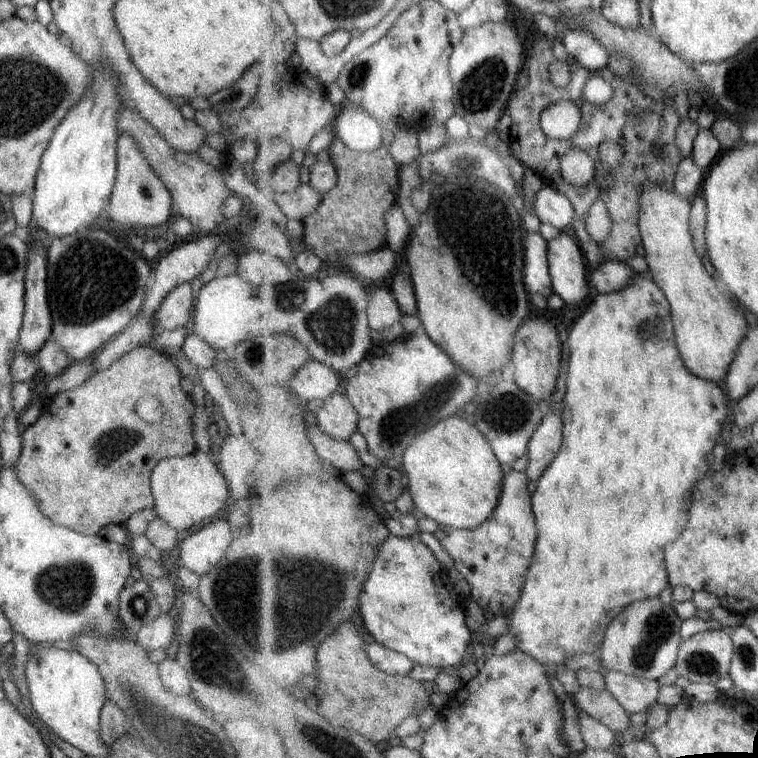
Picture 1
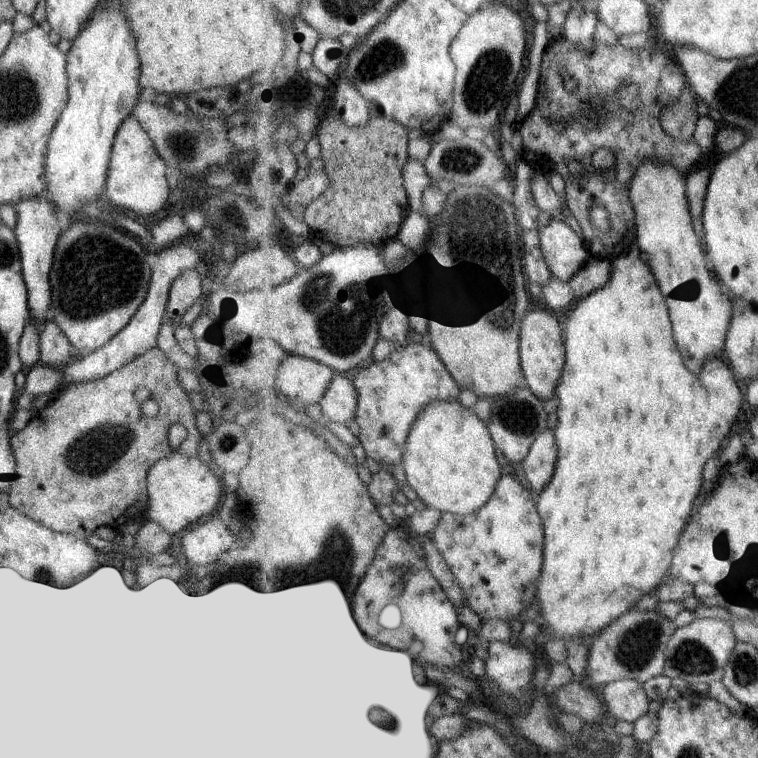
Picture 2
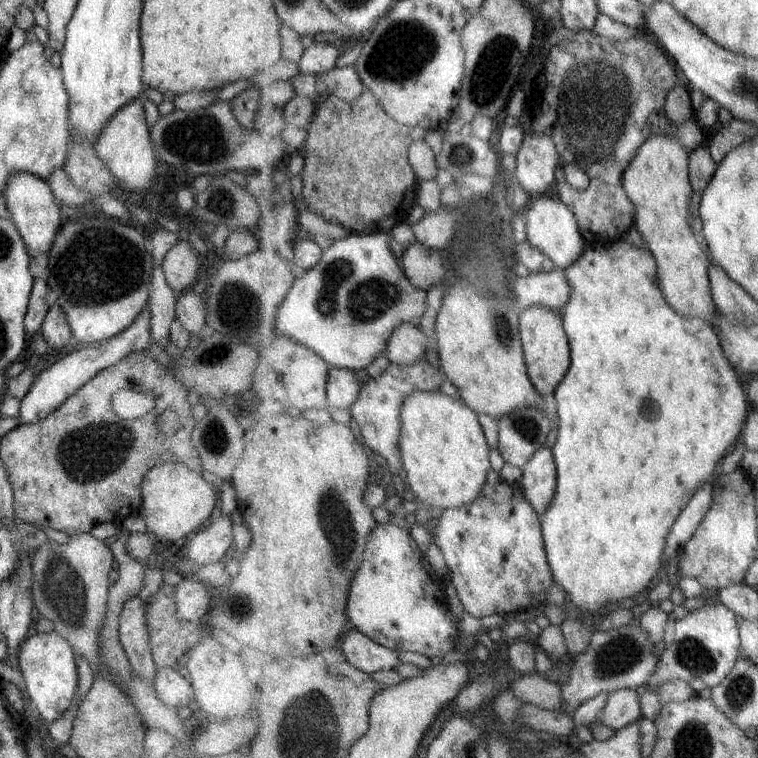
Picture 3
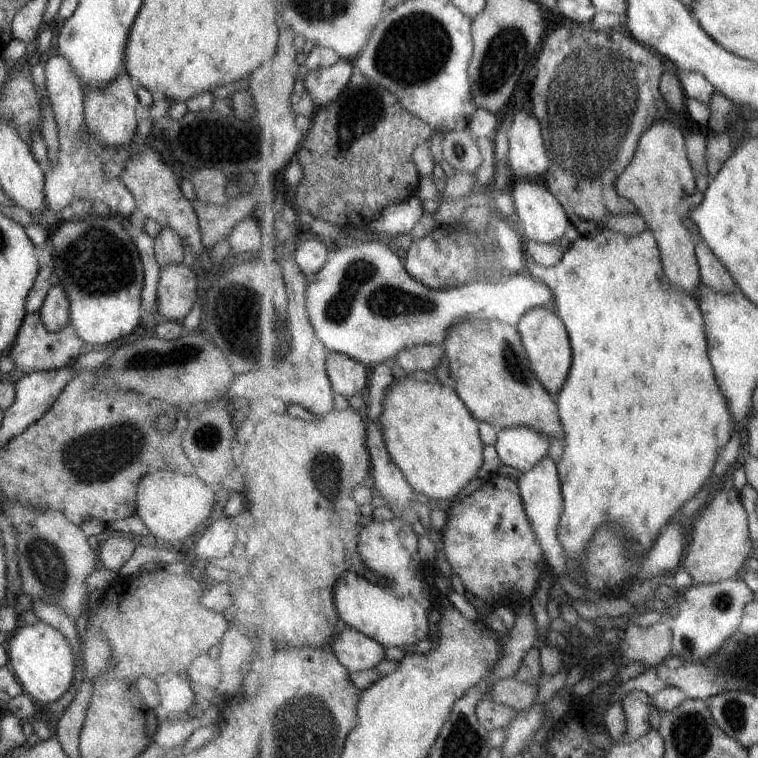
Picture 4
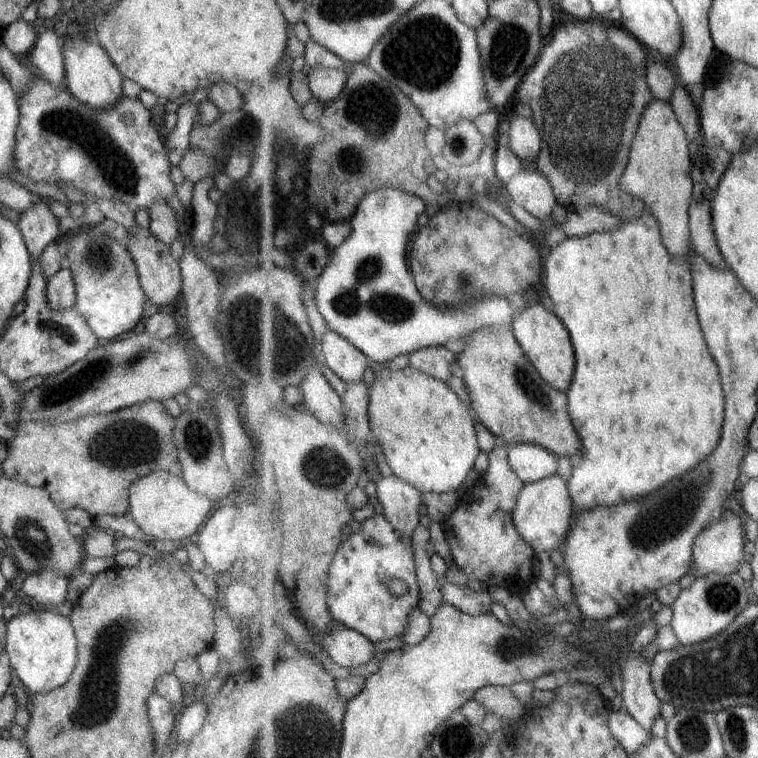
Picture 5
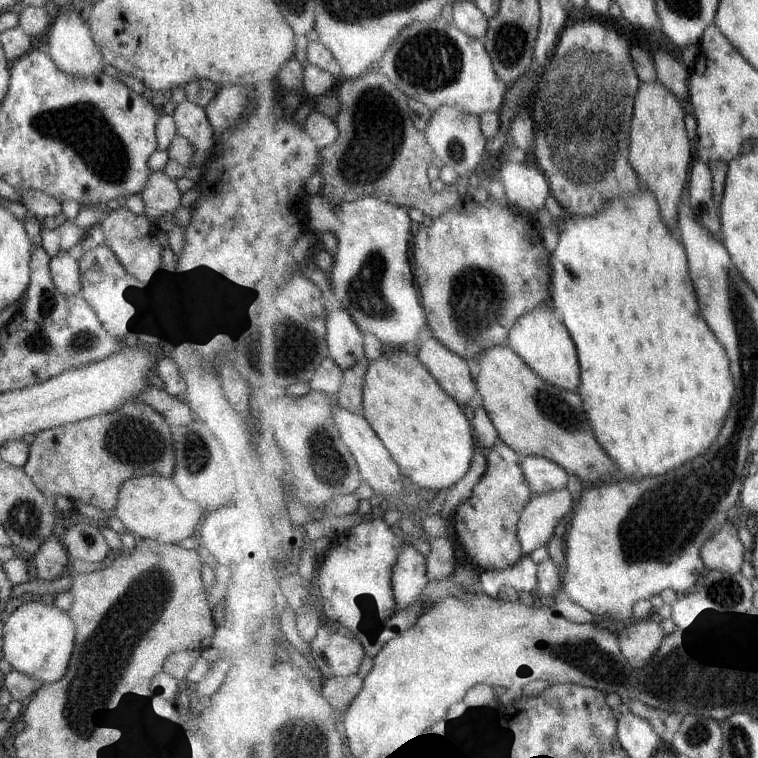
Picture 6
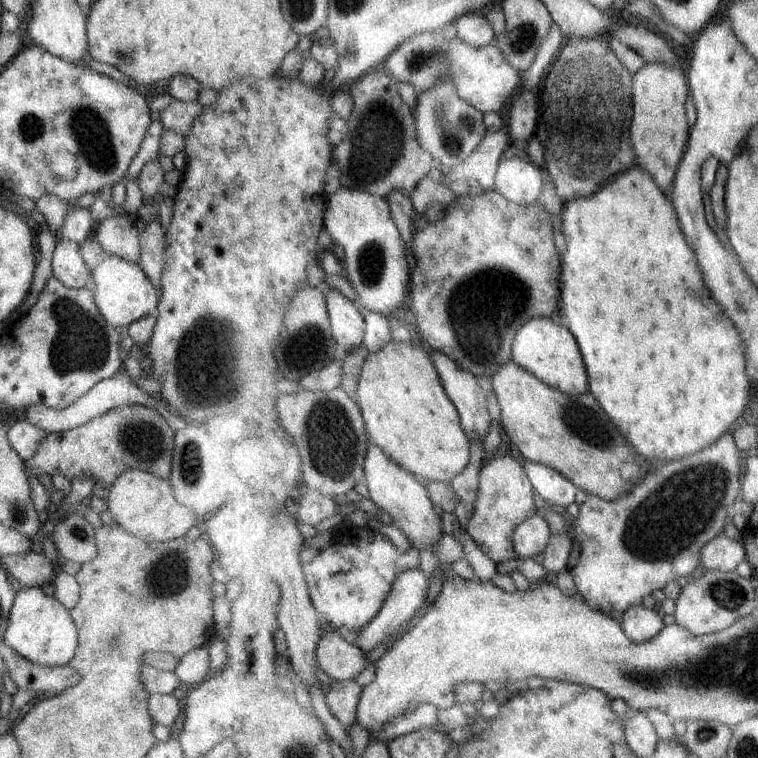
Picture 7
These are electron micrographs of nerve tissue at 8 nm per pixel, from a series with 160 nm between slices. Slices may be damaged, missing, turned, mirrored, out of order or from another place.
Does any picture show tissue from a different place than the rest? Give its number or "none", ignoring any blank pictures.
none

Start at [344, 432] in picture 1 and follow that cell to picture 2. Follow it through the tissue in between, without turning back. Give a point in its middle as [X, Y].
[341, 403]

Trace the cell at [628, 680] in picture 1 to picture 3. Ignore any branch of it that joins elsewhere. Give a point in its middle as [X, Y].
[623, 708]

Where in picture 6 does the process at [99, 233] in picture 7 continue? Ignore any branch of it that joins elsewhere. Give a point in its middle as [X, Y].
[132, 237]

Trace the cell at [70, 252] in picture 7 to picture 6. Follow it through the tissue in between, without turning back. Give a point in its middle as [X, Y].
[64, 270]

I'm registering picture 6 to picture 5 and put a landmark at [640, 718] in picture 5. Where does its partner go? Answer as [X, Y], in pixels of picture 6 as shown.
[640, 718]

